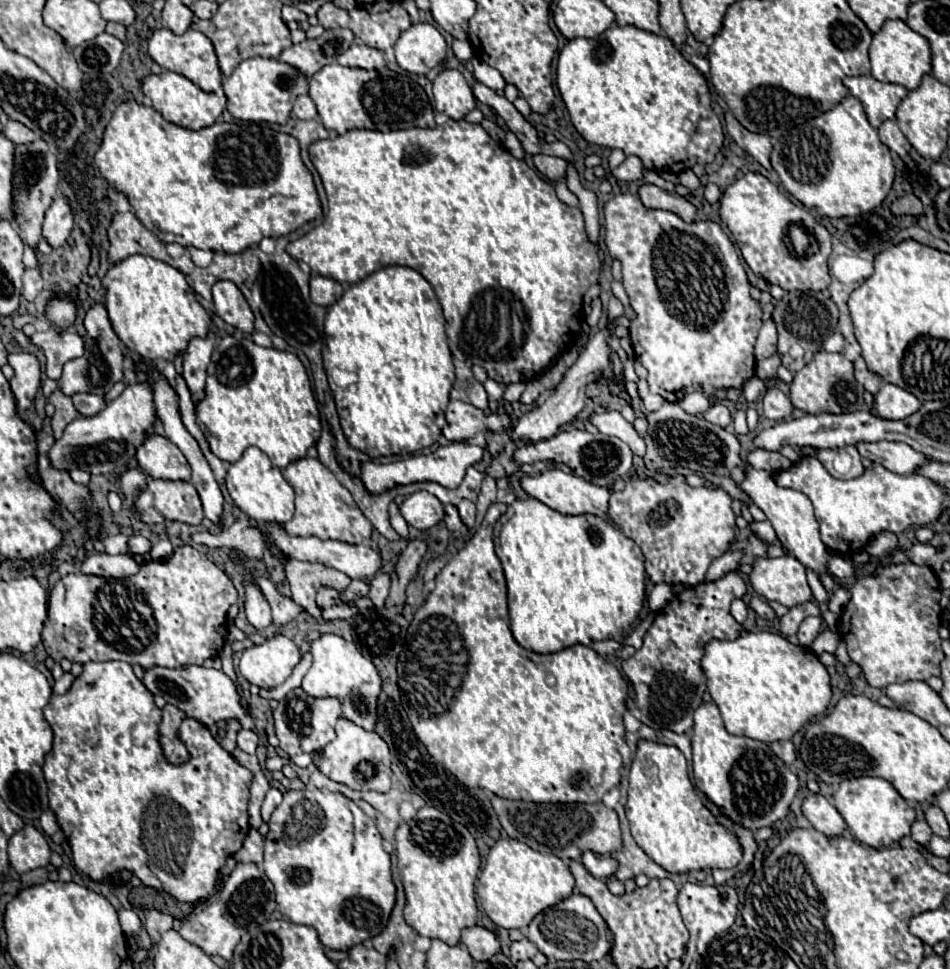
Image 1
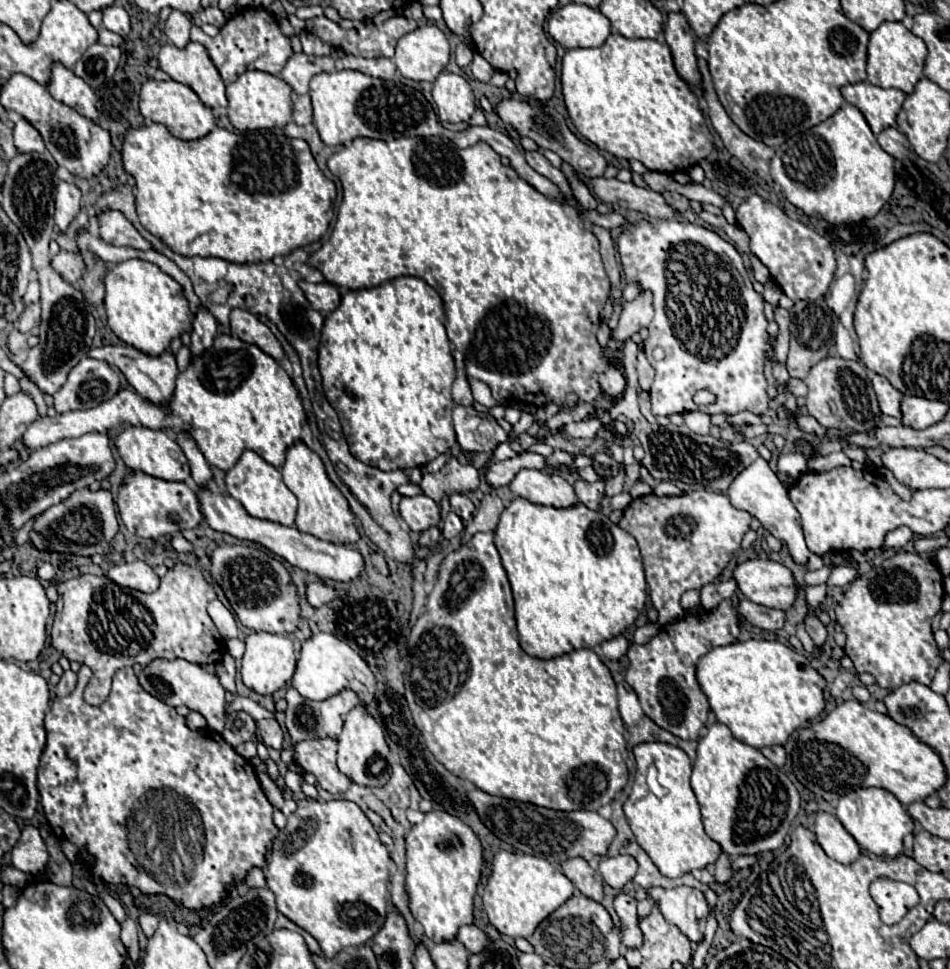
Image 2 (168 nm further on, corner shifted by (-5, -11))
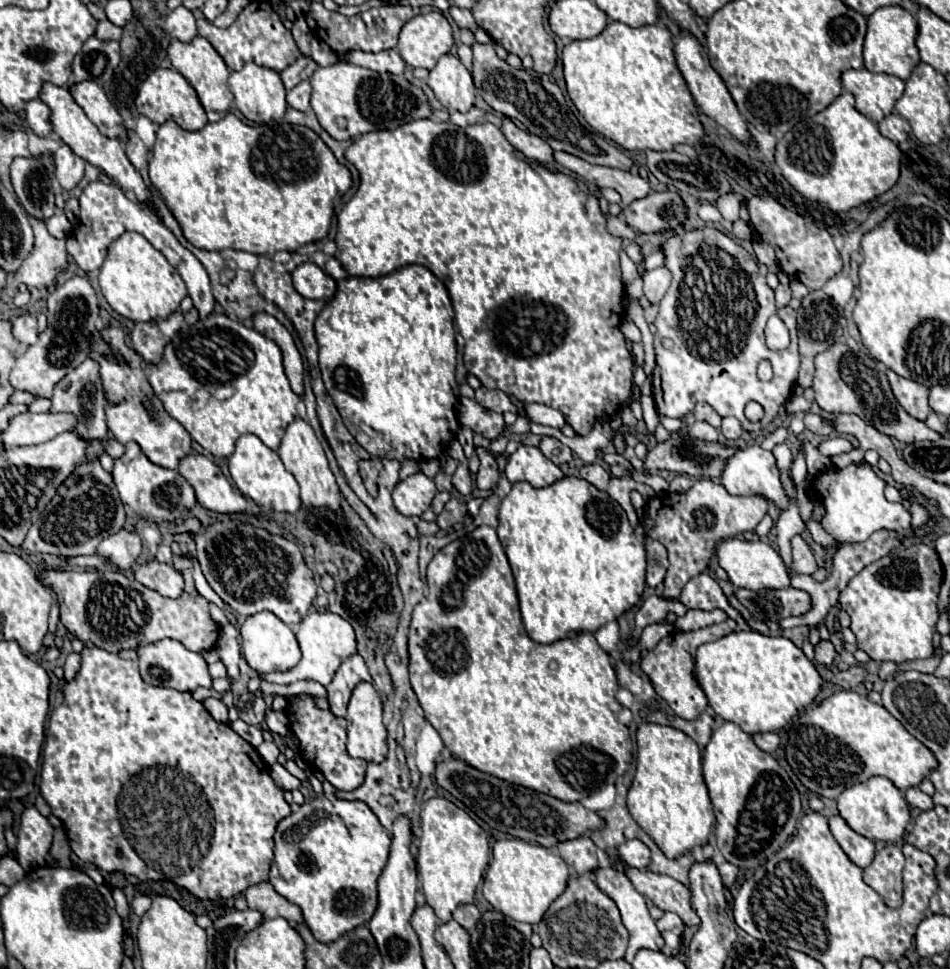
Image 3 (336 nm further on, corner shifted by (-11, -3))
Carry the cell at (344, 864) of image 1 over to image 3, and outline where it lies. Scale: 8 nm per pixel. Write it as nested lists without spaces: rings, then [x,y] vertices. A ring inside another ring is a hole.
[[[338,798],[308,800],[278,824],[274,842],[274,862],[286,882],[286,890],[278,894],[300,906],[318,942],[336,942],[348,930],[370,922],[378,902],[376,882],[388,862],[392,840],[368,804]]]

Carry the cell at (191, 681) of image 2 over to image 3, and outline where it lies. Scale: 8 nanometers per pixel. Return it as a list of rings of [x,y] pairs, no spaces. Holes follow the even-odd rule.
[[[164,638],[156,644],[148,644],[136,650],[138,652],[138,662],[140,662],[140,674],[144,682],[152,686],[164,686],[164,688],[174,688],[180,692],[194,692],[196,688],[212,688],[212,676],[208,672],[208,664],[202,658],[202,654],[188,650],[176,640]]]

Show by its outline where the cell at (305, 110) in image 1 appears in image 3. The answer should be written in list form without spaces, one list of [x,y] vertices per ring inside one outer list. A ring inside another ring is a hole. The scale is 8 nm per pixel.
[[[300,82],[296,88],[288,92],[288,106],[306,112],[310,110],[310,96],[312,96],[312,86],[310,82]]]

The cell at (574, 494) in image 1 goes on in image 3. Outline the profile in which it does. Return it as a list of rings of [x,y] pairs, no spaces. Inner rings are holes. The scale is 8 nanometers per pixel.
[[[520,446],[514,454],[510,454],[504,474],[512,484],[526,480],[534,488],[544,488],[564,478],[564,472],[536,446]]]

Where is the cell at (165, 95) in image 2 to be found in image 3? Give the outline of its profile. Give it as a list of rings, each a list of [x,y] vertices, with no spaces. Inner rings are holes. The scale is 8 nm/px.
[[[156,68],[140,86],[140,92],[136,96],[136,108],[140,114],[148,116],[156,124],[164,124],[166,120],[174,120],[184,130],[202,130],[208,124],[206,110],[198,100],[196,90],[190,86],[190,82],[176,70],[162,70]]]

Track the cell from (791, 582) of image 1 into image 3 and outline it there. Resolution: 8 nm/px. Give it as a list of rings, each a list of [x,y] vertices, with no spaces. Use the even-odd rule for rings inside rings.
[[[728,538],[728,540],[718,544],[716,558],[718,558],[718,564],[728,572],[730,582],[736,588],[746,588],[746,590],[762,590],[762,588],[780,590],[780,588],[788,588],[790,586],[790,574],[788,574],[788,570],[784,566],[784,560],[766,542],[760,542],[760,540],[748,542],[748,540]]]

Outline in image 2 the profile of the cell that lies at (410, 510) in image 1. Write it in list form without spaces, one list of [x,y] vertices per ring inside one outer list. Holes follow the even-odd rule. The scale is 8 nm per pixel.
[[[426,494],[418,496],[402,496],[400,502],[400,516],[414,532],[424,532],[430,526],[436,526],[440,522],[440,510],[438,504],[428,498]]]

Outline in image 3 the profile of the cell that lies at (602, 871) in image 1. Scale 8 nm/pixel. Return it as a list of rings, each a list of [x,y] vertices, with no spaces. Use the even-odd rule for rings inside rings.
[[[628,840],[618,846],[618,858],[630,868],[644,870],[650,862],[650,850],[640,840]]]

